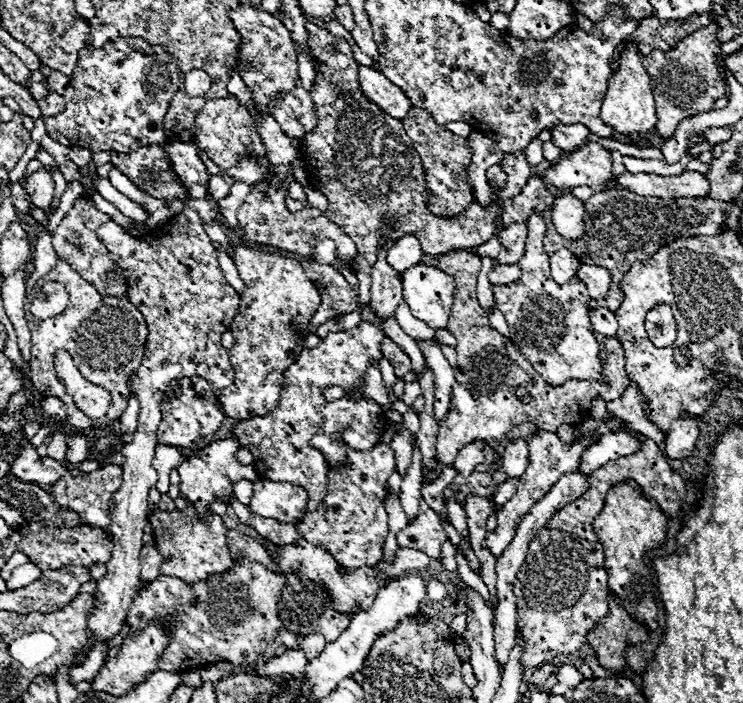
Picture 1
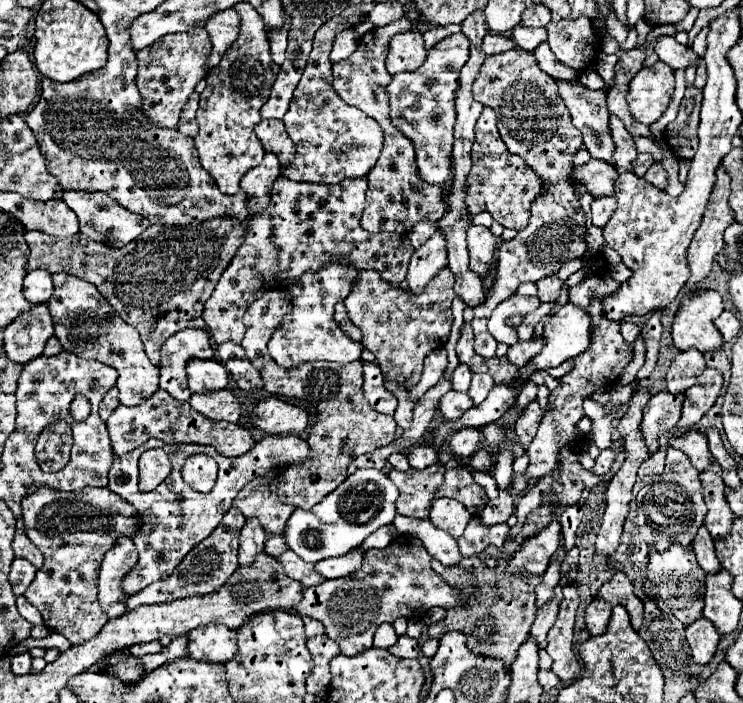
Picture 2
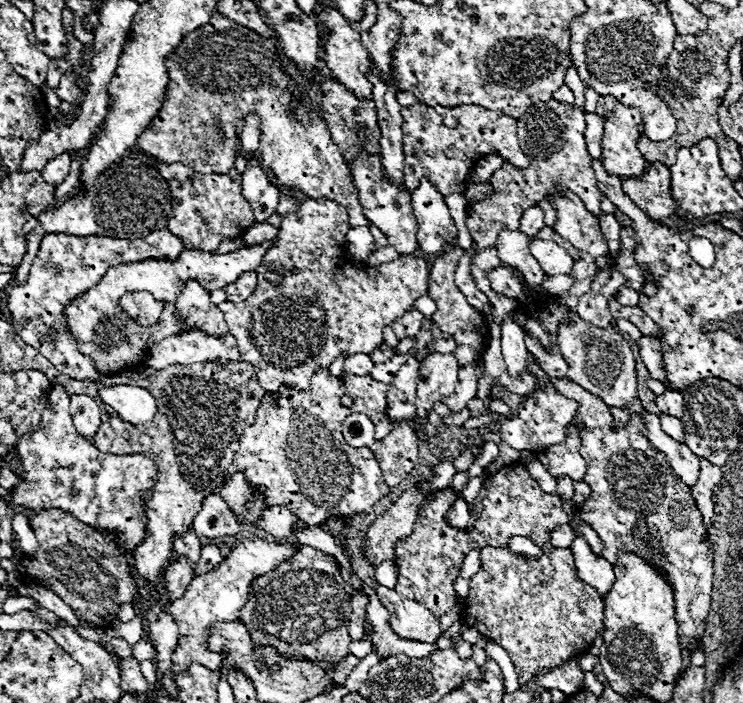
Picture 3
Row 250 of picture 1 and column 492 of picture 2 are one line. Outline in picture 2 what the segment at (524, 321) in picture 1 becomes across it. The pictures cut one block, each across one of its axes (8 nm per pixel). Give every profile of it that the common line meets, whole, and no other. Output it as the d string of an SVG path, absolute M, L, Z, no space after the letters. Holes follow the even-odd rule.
M474 518L476 522L467 524L463 535L457 539L458 548L462 556L470 557L482 552L486 546L502 546L504 540L510 534L510 526L508 524L494 524L494 526L486 526L480 524L478 518Z

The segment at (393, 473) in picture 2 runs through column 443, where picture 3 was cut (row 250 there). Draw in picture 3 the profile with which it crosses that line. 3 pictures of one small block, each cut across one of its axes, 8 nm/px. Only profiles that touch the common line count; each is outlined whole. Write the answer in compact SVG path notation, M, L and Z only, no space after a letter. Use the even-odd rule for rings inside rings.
M554 98L550 102L542 102L542 100L534 102L526 110L526 114L522 114L518 118L520 146L524 148L524 154L530 158L530 168L518 170L504 162L504 166L500 170L496 170L488 180L492 184L494 194L490 198L484 198L482 202L478 202L478 206L472 204L466 208L466 226L468 226L468 232L470 232L476 248L474 246L468 248L464 252L464 256L460 258L454 282L460 292L464 292L468 304L472 304L472 308L476 308L478 312L484 314L486 324L492 324L492 304L486 298L486 294L476 288L476 282L470 274L470 260L476 252L480 252L480 248L496 246L496 238L502 230L518 230L524 210L530 208L532 202L546 200L554 192L574 192L576 196L582 198L582 202L588 210L592 210L598 218L602 216L600 192L596 188L594 170L590 166L592 158L586 150L584 130L586 130L584 112L580 108L576 108L574 104L562 104Z

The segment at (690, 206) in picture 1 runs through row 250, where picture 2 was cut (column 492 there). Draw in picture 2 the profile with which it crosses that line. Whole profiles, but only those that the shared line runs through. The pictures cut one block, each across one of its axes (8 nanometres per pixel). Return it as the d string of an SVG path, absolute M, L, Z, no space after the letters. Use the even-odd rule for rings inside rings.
M488 546L482 554L472 556L472 558L464 558L458 566L452 566L452 568L446 568L438 560L432 558L432 568L444 578L444 582L452 584L454 588L460 588L464 594L472 592L472 596L476 596L476 600L468 600L468 604L460 602L458 608L446 610L444 620L428 626L428 636L440 640L446 632L460 630L460 632L466 634L468 648L472 652L498 658L506 666L510 666L512 660L516 658L520 644L526 642L528 636L530 636L530 626L532 626L532 622L536 618L536 610L538 610L534 588L536 588L536 584L542 582L542 576L526 578L526 576L520 576L520 574L508 574L506 568L508 568L510 558L506 562L500 560L498 568L488 570L480 560L486 554L496 556L498 548Z

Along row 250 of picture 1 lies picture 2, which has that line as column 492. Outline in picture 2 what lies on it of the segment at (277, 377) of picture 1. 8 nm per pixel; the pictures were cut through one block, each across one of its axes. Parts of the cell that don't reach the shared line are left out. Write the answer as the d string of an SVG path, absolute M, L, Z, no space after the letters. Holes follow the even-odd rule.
M470 226L468 228L468 254L470 254L470 268L478 276L486 276L492 262L494 252L498 248L498 238L484 226Z

